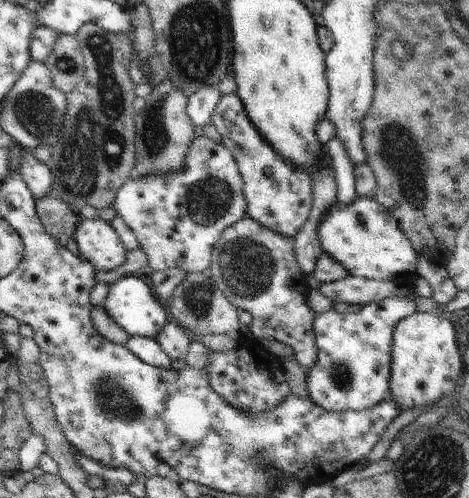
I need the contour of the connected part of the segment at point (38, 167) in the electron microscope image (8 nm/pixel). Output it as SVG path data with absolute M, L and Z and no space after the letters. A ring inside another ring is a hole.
M31 149L22 152L24 159L18 166L23 182L34 194L35 198L42 197L53 191L52 172L49 163L43 163L33 156Z

